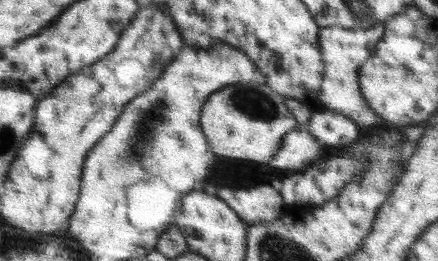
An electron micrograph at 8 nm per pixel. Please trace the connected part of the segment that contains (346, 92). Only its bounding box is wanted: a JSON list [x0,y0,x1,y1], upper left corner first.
[316,23,386,130]

